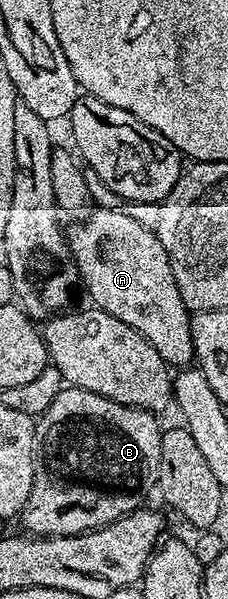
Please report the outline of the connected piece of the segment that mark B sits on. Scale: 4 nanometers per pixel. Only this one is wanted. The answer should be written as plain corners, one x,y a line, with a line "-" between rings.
65,386
57,394
43,415
38,417
35,426
35,473
33,474
33,490
29,490
29,498
25,502
21,513
21,521
28,533
33,536
76,536
82,532
92,532
104,528
106,524
117,522
123,516
128,516
136,508
144,507
147,491
156,487
161,466
161,438
164,429
159,428
160,417
145,408
134,408
121,402
113,402
113,398
105,398
101,394
93,394
84,388

